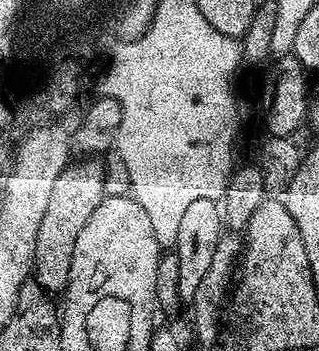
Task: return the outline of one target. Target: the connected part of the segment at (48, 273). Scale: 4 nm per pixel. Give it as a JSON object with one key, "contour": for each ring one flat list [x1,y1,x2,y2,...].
{"contour":[[89,157,84,161,86,163,71,164,66,171,57,171,51,197,47,200,47,209,43,209,39,237,35,237,35,281,44,291,50,293,64,292,65,286,69,284,71,257,75,253,79,229,87,225,87,217,91,217,91,213,95,213,95,209,107,198,104,169,96,163,96,158]]}

